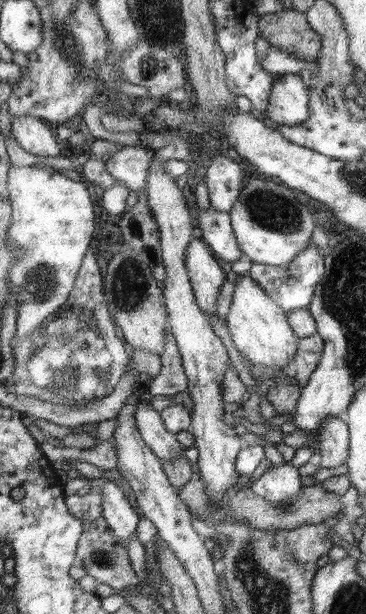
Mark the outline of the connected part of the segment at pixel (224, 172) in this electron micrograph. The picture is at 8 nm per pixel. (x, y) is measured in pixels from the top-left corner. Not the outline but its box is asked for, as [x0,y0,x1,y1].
[204,155,244,212]

